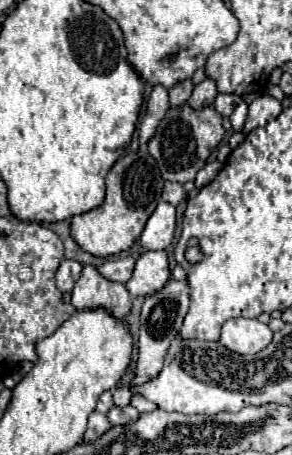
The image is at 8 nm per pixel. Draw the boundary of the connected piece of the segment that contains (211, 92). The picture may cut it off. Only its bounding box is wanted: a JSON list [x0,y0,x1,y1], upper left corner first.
[189,78,217,110]

